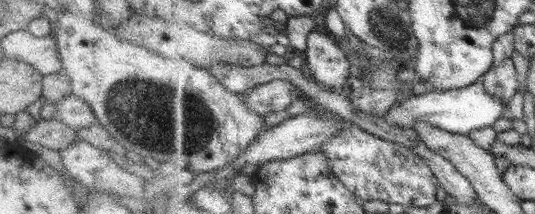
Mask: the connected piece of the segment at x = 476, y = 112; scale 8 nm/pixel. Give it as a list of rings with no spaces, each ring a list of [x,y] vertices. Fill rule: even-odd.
[[[481,81],[463,89],[426,91],[415,94],[409,101],[397,103],[391,109],[391,112],[381,117],[384,117],[393,126],[413,127],[415,122],[425,120],[433,126],[439,126],[452,133],[469,135],[473,130],[479,130],[479,128],[485,128],[485,126],[494,127],[497,121],[503,119],[507,106],[509,107],[508,102],[493,96],[491,92],[487,92],[487,88]]]

